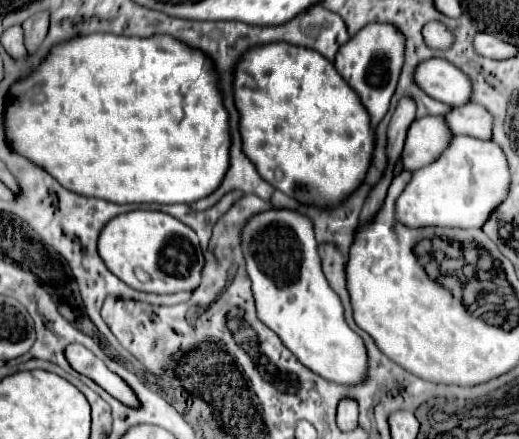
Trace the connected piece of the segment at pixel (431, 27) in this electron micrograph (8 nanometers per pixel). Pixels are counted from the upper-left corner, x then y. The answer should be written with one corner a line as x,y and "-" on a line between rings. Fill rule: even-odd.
428,22
422,30
424,34
424,40
430,48
438,48
438,50
444,50
444,48
450,48
452,46
452,36
450,36
450,30
446,30
446,26
442,26
440,22

